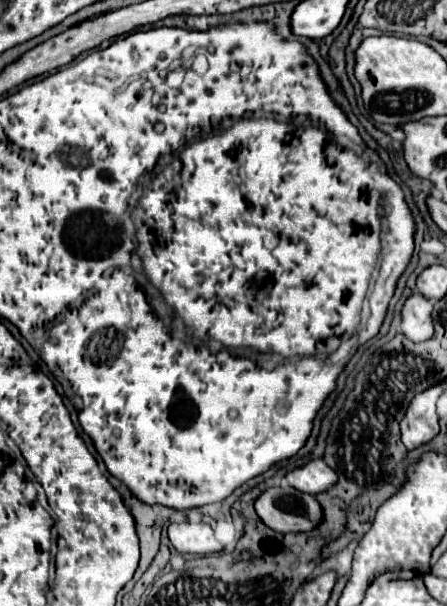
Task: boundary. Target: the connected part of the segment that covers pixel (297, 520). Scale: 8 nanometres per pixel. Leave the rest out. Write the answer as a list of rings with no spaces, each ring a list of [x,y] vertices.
[[[290,485],[266,489],[256,499],[254,509],[262,523],[278,533],[310,531],[322,521],[322,509],[318,501]]]

